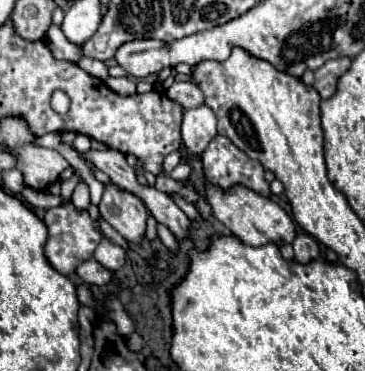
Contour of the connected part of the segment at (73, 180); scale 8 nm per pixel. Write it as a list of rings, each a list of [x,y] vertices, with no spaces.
[[[75,170],[73,176],[61,184],[61,200],[63,200],[63,204],[69,202],[69,198],[71,198],[71,194],[73,194],[73,190],[75,190],[75,186],[77,186],[79,180],[81,180],[81,174]]]

